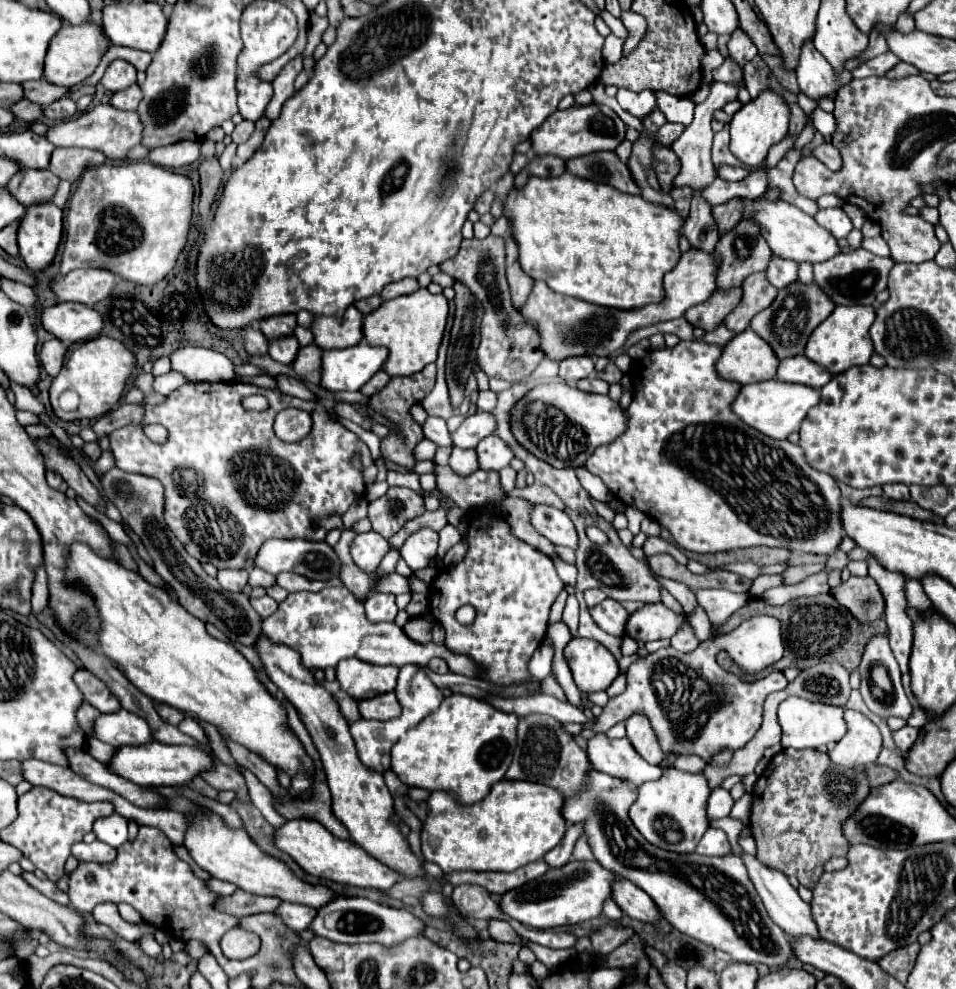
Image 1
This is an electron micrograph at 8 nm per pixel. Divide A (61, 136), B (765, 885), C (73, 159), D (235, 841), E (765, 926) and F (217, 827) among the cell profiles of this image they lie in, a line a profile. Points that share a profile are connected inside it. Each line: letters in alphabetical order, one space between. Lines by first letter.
A
B
C
D F
E

